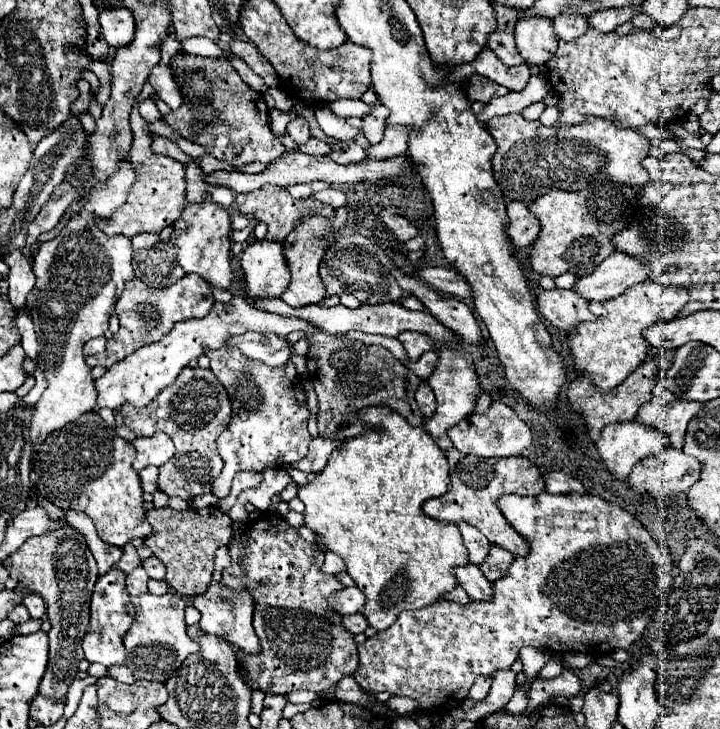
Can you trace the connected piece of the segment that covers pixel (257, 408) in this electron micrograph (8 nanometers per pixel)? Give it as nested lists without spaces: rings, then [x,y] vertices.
[[[228,347],[208,351],[206,355],[210,357],[210,369],[228,389],[234,409],[228,429],[218,437],[218,451],[224,459],[224,469],[218,479],[212,481],[212,495],[222,501],[230,493],[232,479],[238,471],[276,469],[304,459],[308,455],[308,443],[312,441],[306,429],[310,413],[292,361],[282,367],[268,367],[260,361],[248,361],[238,349]]]

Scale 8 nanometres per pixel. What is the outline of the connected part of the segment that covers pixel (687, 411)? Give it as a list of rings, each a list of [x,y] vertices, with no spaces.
[[[652,397],[646,405],[640,407],[634,421],[658,429],[660,433],[664,433],[664,437],[668,437],[674,449],[682,449],[686,425],[700,409],[702,409],[702,403],[696,403],[696,401],[666,403],[660,397]]]

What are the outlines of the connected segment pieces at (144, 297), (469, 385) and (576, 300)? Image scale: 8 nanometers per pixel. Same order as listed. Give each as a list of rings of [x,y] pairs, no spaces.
[[[194,273],[184,275],[174,285],[162,287],[162,289],[150,287],[150,285],[142,283],[140,279],[132,279],[132,281],[128,281],[126,289],[122,291],[122,295],[116,303],[116,315],[120,319],[118,333],[114,333],[112,339],[106,341],[106,349],[102,353],[86,357],[86,363],[90,367],[96,367],[96,365],[110,367],[110,365],[126,359],[128,355],[132,355],[136,349],[160,341],[160,337],[164,337],[164,333],[170,333],[176,323],[208,315],[212,305],[214,305],[214,299],[212,299],[210,285],[202,277],[196,277]]]
[[[442,349],[438,367],[432,373],[432,377],[428,379],[428,385],[432,387],[432,391],[436,395],[436,413],[424,423],[424,429],[428,431],[428,435],[434,439],[434,443],[440,449],[448,451],[448,449],[452,449],[452,441],[448,439],[446,429],[456,425],[464,417],[468,417],[478,399],[478,375],[474,373],[470,355],[464,353],[462,349]]]
[[[550,289],[542,291],[536,297],[538,313],[550,321],[554,327],[570,331],[582,321],[594,321],[596,317],[588,309],[588,301],[584,301],[572,289]]]

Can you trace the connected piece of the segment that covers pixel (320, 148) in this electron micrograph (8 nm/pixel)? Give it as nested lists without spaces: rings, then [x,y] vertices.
[[[310,137],[308,143],[298,145],[298,149],[304,151],[304,153],[310,153],[310,155],[330,155],[332,153],[332,149],[330,149],[328,143],[322,143],[322,141],[314,139],[314,137]]]

